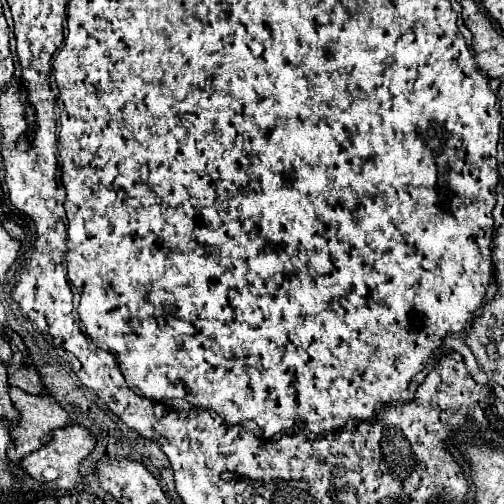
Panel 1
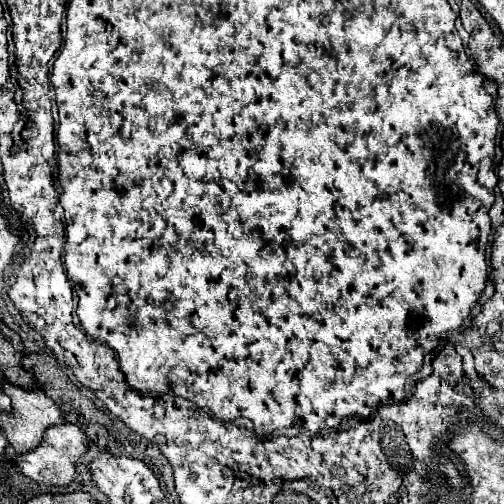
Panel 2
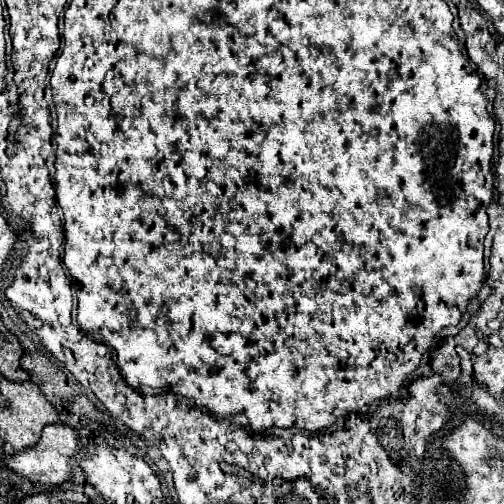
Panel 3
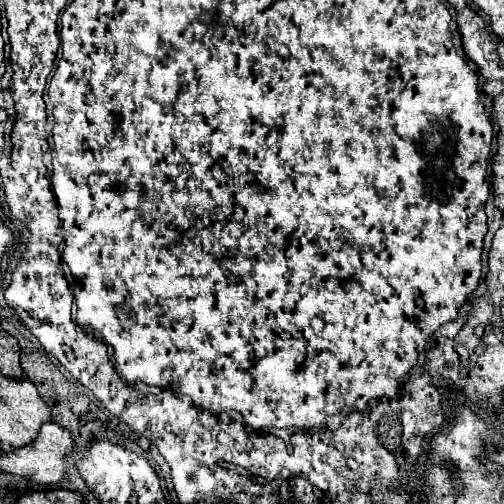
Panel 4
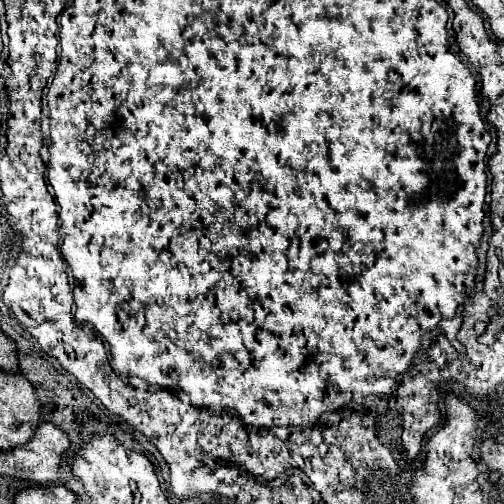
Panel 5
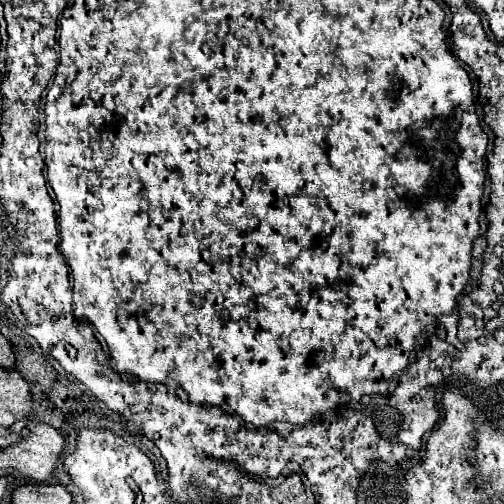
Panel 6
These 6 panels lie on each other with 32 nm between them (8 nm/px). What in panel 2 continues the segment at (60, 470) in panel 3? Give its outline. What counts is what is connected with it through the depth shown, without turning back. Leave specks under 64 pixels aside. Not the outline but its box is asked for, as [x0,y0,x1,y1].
[10,424,88,486]

